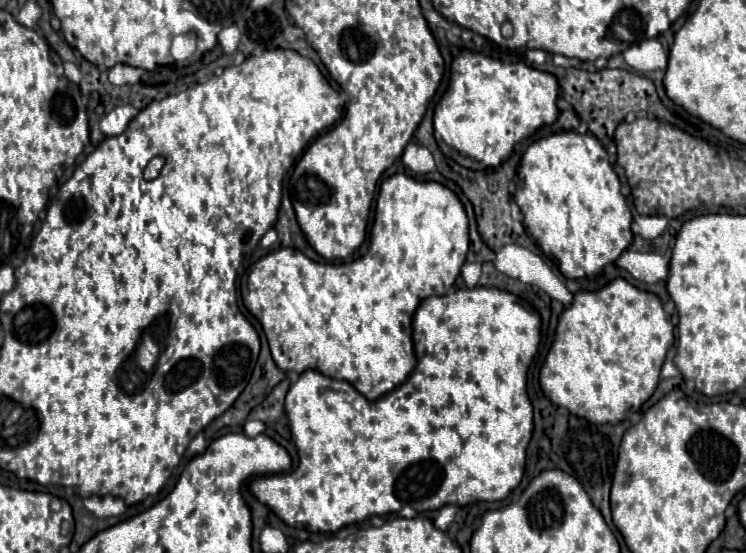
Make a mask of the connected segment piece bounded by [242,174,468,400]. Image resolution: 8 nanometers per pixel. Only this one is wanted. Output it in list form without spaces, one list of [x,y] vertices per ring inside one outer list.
[[[394,174],[388,176],[382,184],[380,184],[380,192],[376,198],[376,210],[374,210],[374,224],[372,224],[372,232],[370,232],[370,246],[366,250],[364,256],[352,260],[352,262],[342,262],[342,264],[320,264],[310,260],[308,256],[304,256],[300,250],[296,248],[282,248],[282,250],[274,250],[270,254],[266,254],[264,258],[260,258],[248,274],[248,292],[242,296],[244,306],[260,320],[264,334],[268,338],[274,362],[282,368],[282,370],[296,370],[298,374],[312,368],[312,370],[320,370],[322,374],[336,378],[336,380],[346,380],[350,382],[360,394],[364,394],[368,400],[376,400],[380,396],[384,396],[386,392],[394,390],[396,386],[400,386],[408,374],[412,372],[412,368],[416,366],[416,358],[414,358],[414,346],[412,346],[412,314],[416,312],[418,304],[434,294],[446,294],[454,280],[460,274],[460,268],[466,260],[466,252],[468,252],[468,216],[464,210],[464,204],[458,200],[458,196],[446,188],[444,184],[438,182],[426,182],[426,180],[416,180],[412,176],[406,174]]]

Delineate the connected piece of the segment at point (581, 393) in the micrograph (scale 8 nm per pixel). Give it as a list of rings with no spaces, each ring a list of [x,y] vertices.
[[[616,278],[598,290],[580,290],[574,294],[572,306],[560,314],[554,342],[540,368],[540,388],[554,404],[568,408],[572,414],[592,424],[618,424],[652,396],[660,382],[660,368],[674,342],[674,326],[666,316],[656,294],[638,290],[624,278]]]

